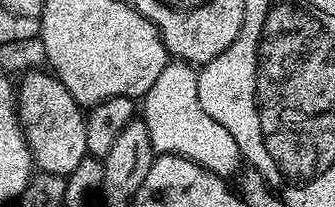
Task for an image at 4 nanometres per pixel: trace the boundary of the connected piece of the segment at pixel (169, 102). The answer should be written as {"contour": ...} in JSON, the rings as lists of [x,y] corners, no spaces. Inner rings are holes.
{"contour":[[[175,59],[169,60],[164,66],[162,75],[154,79],[154,87],[144,94],[142,98],[142,119],[146,123],[146,131],[150,133],[150,143],[157,154],[172,154],[178,157],[184,157],[186,160],[193,161],[200,165],[207,172],[223,179],[230,178],[241,168],[242,158],[238,143],[234,143],[234,135],[222,127],[222,123],[214,123],[206,111],[202,111],[202,103],[198,103],[198,83],[196,82],[197,70],[193,66]]]}

